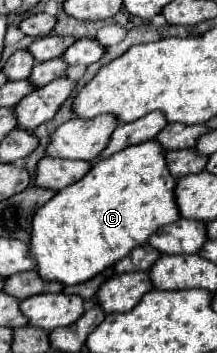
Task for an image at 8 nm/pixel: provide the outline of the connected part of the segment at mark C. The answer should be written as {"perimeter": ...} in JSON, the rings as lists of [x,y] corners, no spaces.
{"perimeter":[[[144,141],[114,153],[108,159],[92,165],[86,177],[62,191],[58,191],[44,207],[40,207],[32,219],[30,231],[30,257],[36,261],[36,273],[44,281],[58,281],[62,285],[76,285],[112,267],[126,257],[134,247],[140,247],[162,225],[178,221],[178,209],[174,203],[174,177],[170,175],[164,153],[156,141]]]}

